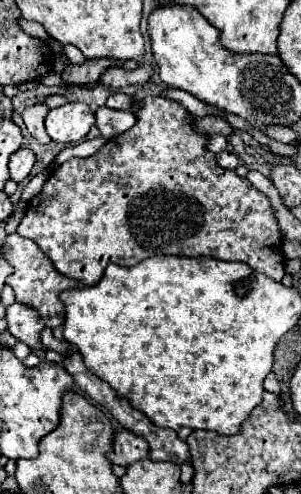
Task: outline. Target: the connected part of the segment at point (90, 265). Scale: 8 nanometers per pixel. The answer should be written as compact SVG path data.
M161 95L139 99L139 103L137 103L137 123L129 131L109 139L95 155L91 155L87 159L75 157L75 159L69 159L67 163L53 169L53 175L47 177L47 181L43 185L43 191L27 203L27 209L25 209L25 215L19 223L19 227L17 227L17 233L21 237L27 237L27 239L35 241L43 249L43 253L51 259L51 263L55 265L55 269L59 273L63 273L65 277L73 277L73 279L81 281L83 285L99 283L101 277L103 277L103 271L109 263L123 265L123 267L133 267L139 261L143 261L147 257L153 257L153 255L183 255L183 257L207 255L207 257L215 257L215 259L221 259L221 261L243 261L243 263L251 265L253 269L257 269L259 273L263 273L263 275L267 275L275 281L281 281L283 275L285 275L285 267L283 267L285 257L281 253L281 243L283 241L281 241L279 225L277 225L277 219L273 215L269 199L261 191L257 191L245 177L239 177L231 169L219 167L217 165L217 155L207 149L207 143L209 143L209 135L199 131L199 127L195 125L195 117L181 103L165 99Z

